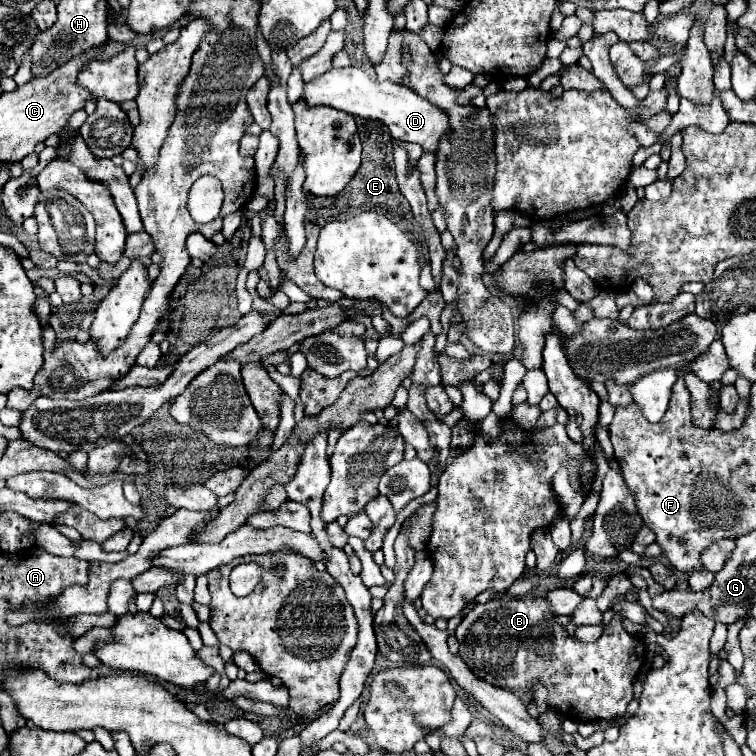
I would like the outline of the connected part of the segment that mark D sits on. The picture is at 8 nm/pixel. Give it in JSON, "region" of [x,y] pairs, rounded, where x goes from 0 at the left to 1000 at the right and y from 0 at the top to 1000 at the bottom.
{"region":[[[468,87],[447,90],[447,93],[439,90],[429,101],[402,111],[402,130],[407,140],[426,138],[426,140],[439,140],[444,146],[455,146],[468,153],[500,159],[511,169],[516,169],[519,183],[526,183],[532,188],[550,188],[561,196],[561,201],[571,201],[571,204],[579,201],[582,183],[595,175],[595,159],[585,143],[577,143],[571,135],[553,127],[540,114],[492,106],[484,95]]]}

